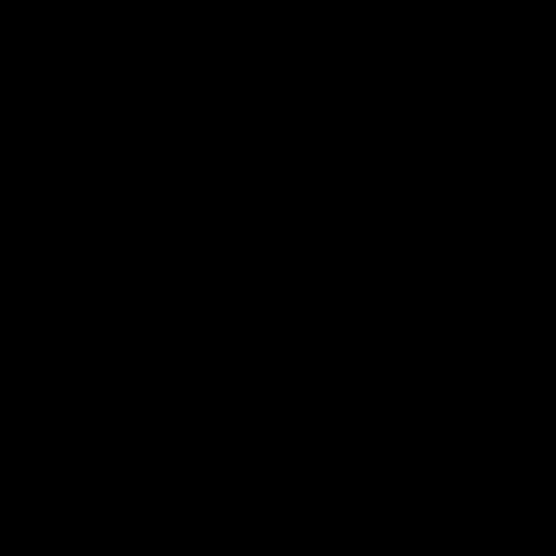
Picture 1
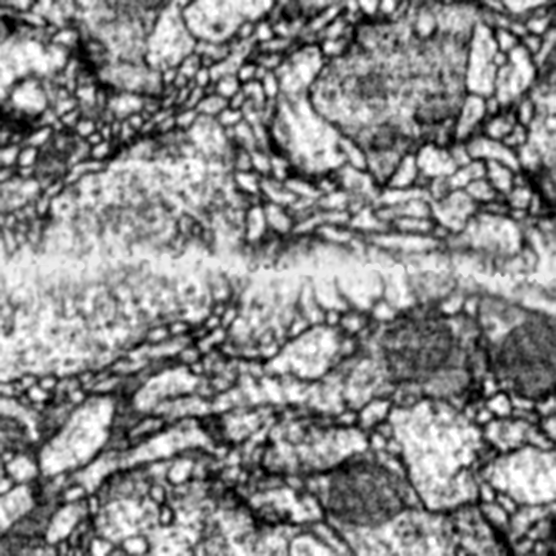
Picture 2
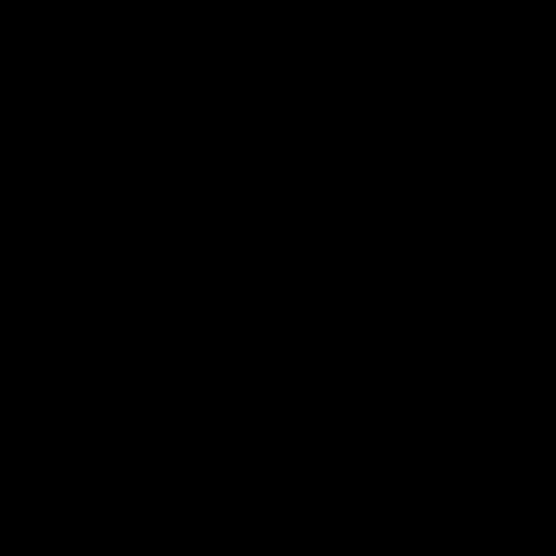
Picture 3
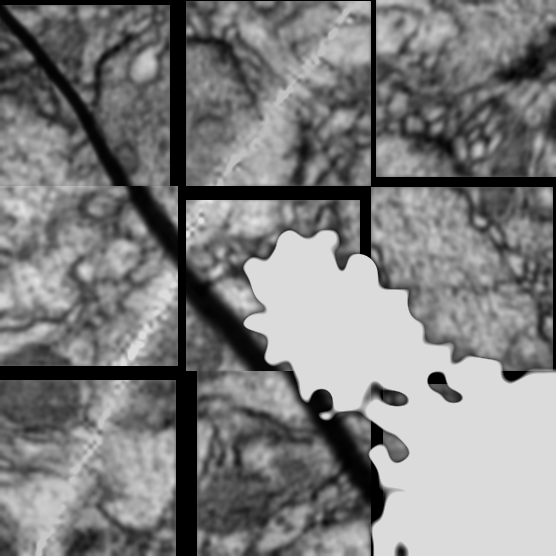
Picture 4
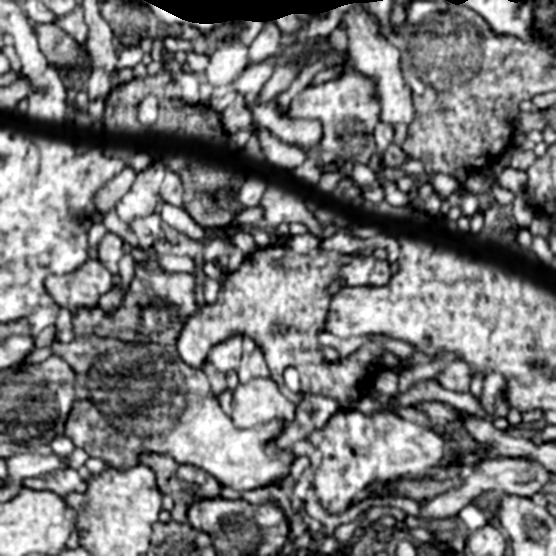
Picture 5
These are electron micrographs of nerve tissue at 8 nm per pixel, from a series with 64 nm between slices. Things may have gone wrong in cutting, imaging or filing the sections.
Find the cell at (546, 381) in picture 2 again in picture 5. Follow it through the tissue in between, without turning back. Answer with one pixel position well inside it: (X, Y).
(35, 398)

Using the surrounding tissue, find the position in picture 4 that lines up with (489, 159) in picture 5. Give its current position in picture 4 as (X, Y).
(533, 67)

